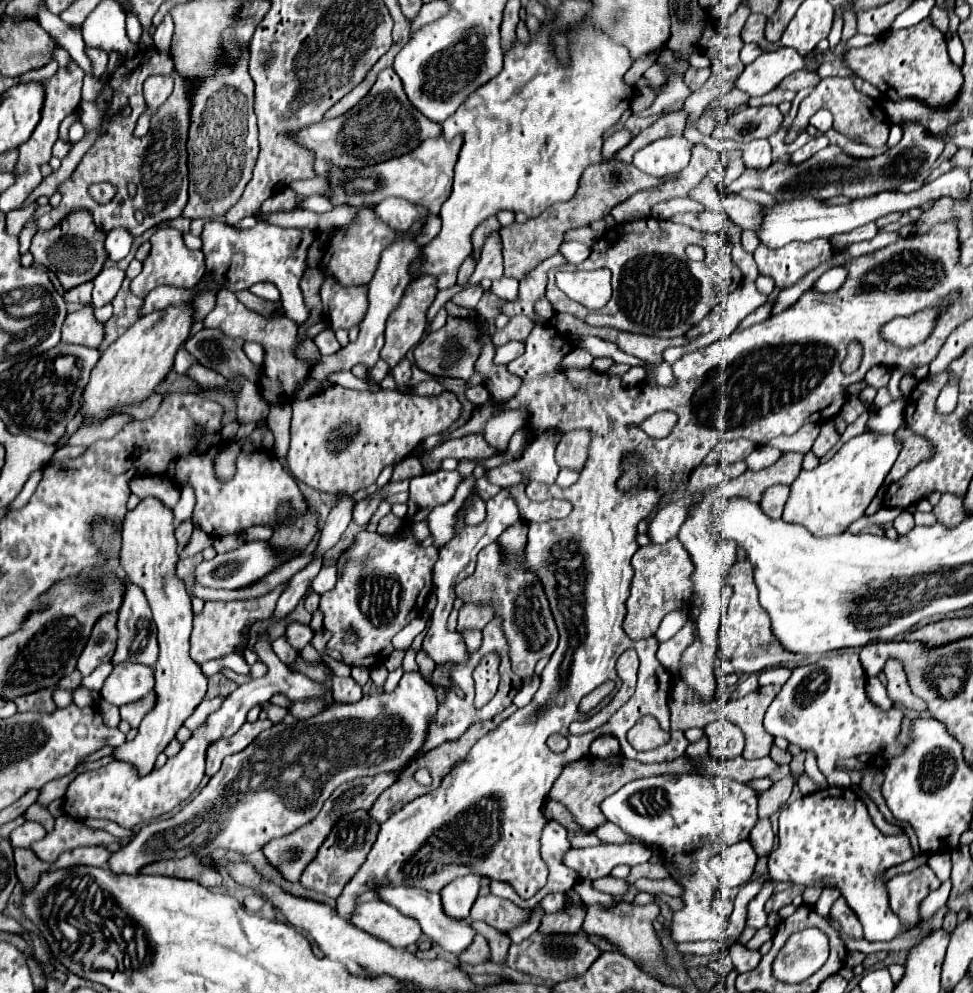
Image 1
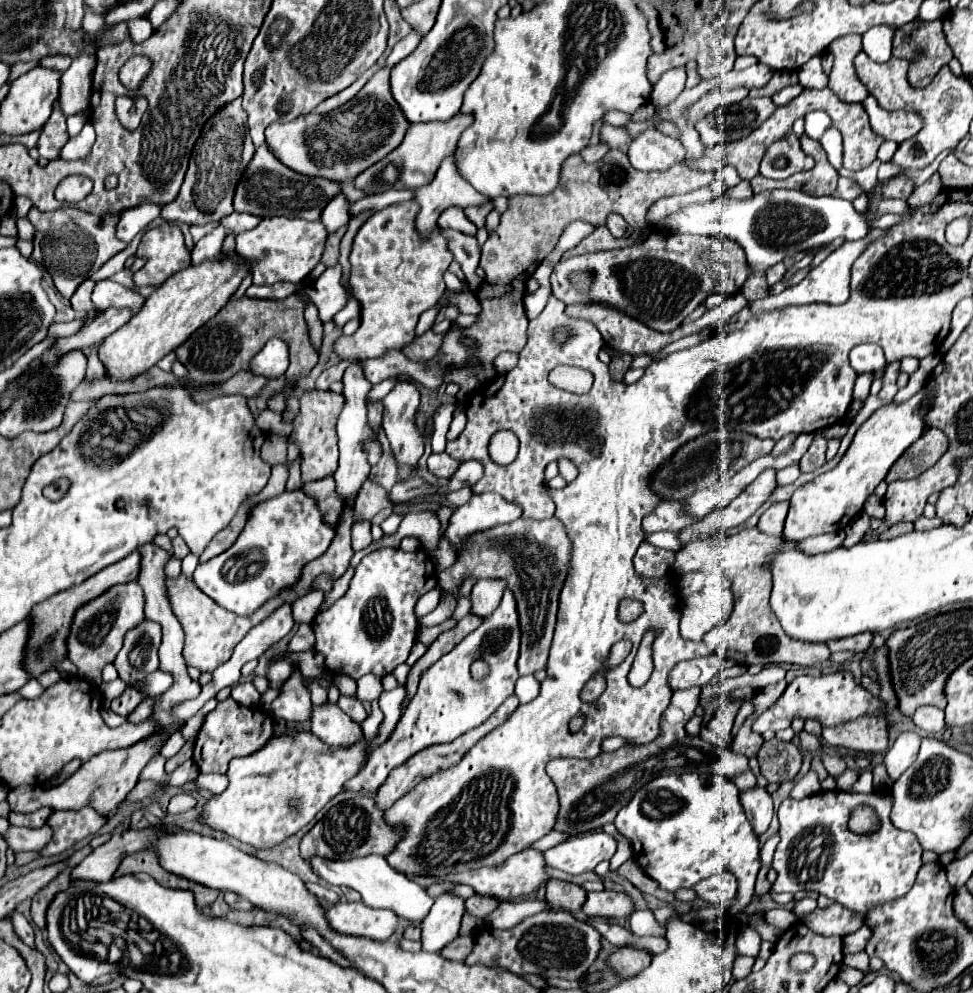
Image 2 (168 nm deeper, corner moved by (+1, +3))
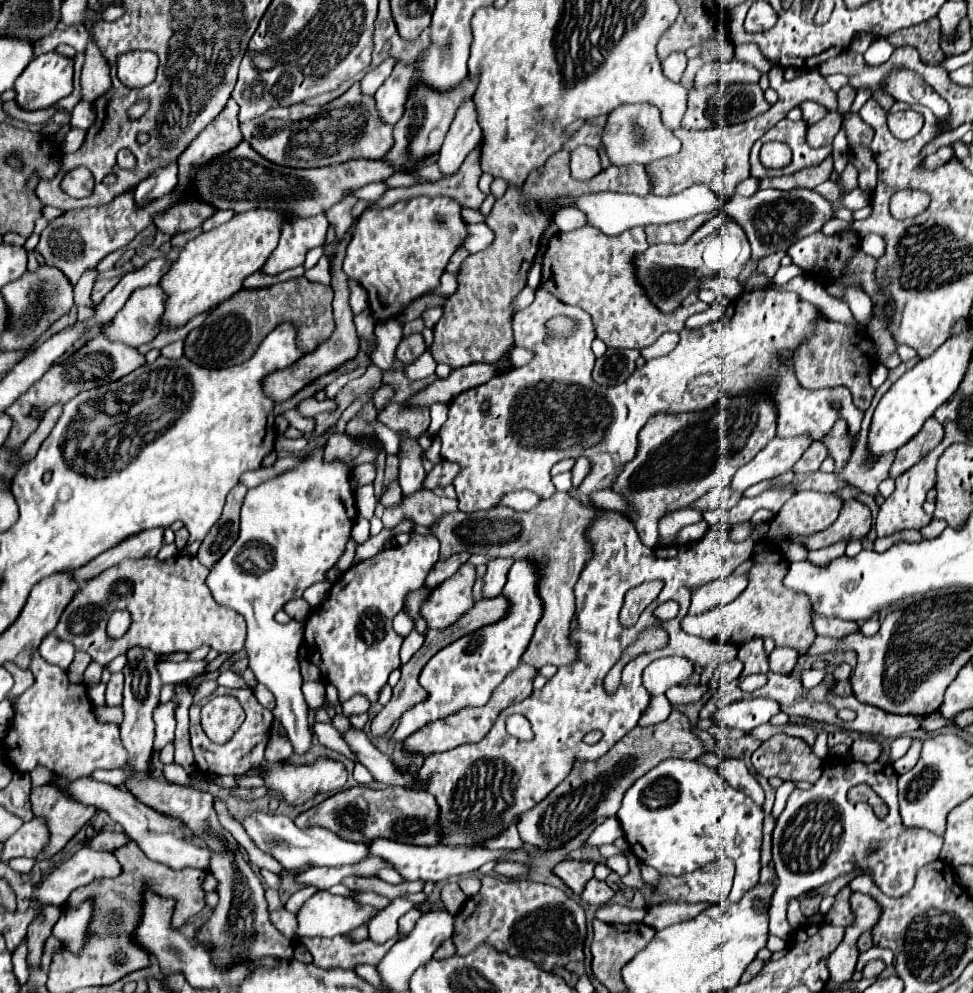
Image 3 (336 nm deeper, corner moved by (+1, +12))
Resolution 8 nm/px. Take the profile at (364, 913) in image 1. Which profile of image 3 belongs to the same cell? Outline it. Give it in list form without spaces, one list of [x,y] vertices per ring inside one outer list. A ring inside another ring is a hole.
[[[317,891],[297,913],[301,937],[347,935],[367,925],[379,913],[373,905],[359,905],[349,897]]]

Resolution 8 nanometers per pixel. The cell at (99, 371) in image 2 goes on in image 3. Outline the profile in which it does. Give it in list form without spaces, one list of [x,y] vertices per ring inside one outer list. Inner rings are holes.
[[[157,285],[139,287],[131,293],[117,317],[101,331],[109,341],[139,347],[157,337],[157,321],[163,313],[165,293]]]

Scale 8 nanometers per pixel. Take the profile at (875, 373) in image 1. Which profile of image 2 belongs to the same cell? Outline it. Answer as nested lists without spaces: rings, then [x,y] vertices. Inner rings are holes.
[[[861,344],[855,346],[849,354],[851,366],[855,368],[855,372],[877,372],[879,368],[885,368],[885,356],[883,350],[875,344]]]

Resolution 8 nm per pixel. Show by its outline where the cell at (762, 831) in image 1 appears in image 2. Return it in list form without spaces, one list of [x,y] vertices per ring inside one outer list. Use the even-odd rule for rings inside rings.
[[[751,788],[751,790],[743,790],[741,792],[741,806],[751,822],[751,826],[755,828],[755,832],[761,836],[771,822],[773,816],[773,800],[767,794],[765,788]]]

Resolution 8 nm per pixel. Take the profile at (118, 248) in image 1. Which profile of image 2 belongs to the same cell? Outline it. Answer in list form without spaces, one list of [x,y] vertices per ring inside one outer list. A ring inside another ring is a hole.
[[[139,204],[131,210],[123,210],[121,220],[117,224],[117,238],[123,242],[131,242],[137,232],[141,232],[149,222],[153,222],[161,212],[161,206],[155,204]]]

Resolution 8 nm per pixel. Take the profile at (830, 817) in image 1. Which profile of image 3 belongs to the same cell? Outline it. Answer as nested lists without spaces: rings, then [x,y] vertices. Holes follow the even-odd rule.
[[[847,761],[825,767],[823,777],[811,789],[797,789],[789,795],[785,811],[777,819],[773,831],[773,863],[777,871],[777,889],[769,909],[769,931],[773,935],[787,941],[793,933],[785,919],[785,907],[791,897],[799,897],[801,893],[807,893],[823,883],[831,883],[833,879],[853,871],[869,873],[883,893],[899,897],[913,887],[915,875],[923,865],[939,859],[939,849],[943,843],[941,837],[929,833],[927,829],[905,827],[901,823],[897,805],[897,777],[899,775],[889,763]],[[861,783],[867,783],[887,803],[889,815],[885,819],[877,819],[869,805],[847,803],[847,791]],[[837,823],[841,825],[839,843]],[[791,829],[797,829],[797,835],[795,831],[791,833]]]

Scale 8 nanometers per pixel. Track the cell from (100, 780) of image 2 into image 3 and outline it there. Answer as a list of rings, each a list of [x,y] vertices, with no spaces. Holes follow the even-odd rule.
[[[51,783],[31,789],[31,805],[35,817],[45,817],[51,831],[51,841],[39,859],[49,859],[61,851],[69,839],[97,813],[97,807],[75,801]]]

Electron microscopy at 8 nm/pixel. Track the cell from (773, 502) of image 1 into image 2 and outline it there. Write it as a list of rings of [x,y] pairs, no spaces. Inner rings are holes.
[[[777,502],[777,504],[769,506],[763,512],[763,516],[759,518],[757,528],[769,536],[779,536],[783,532],[783,522],[785,522],[787,510],[789,510],[789,502]]]

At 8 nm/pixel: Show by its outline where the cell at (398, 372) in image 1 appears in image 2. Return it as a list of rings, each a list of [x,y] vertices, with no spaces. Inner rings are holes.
[[[397,382],[395,388],[383,398],[383,430],[389,438],[389,444],[391,444],[391,450],[395,454],[395,462],[399,466],[399,478],[401,480],[407,480],[411,470],[417,466],[421,454],[423,454],[423,438],[421,438],[421,432],[415,424],[415,410],[419,406],[419,390],[411,384],[411,382]]]

